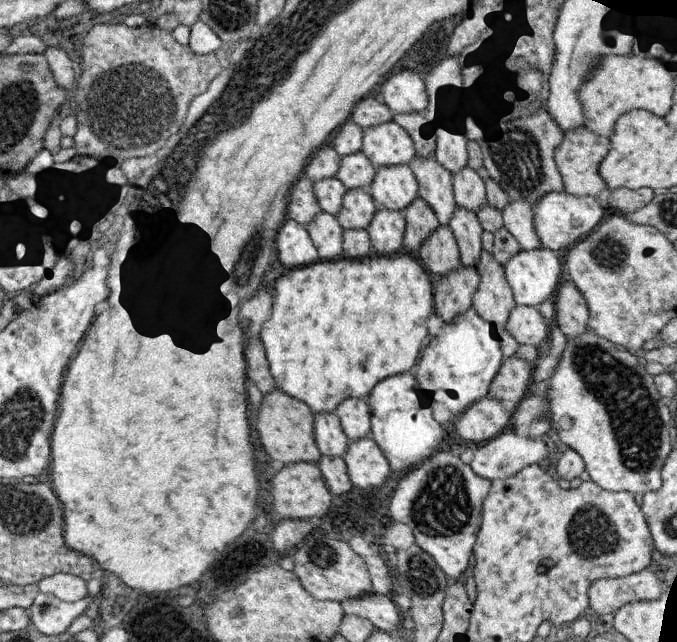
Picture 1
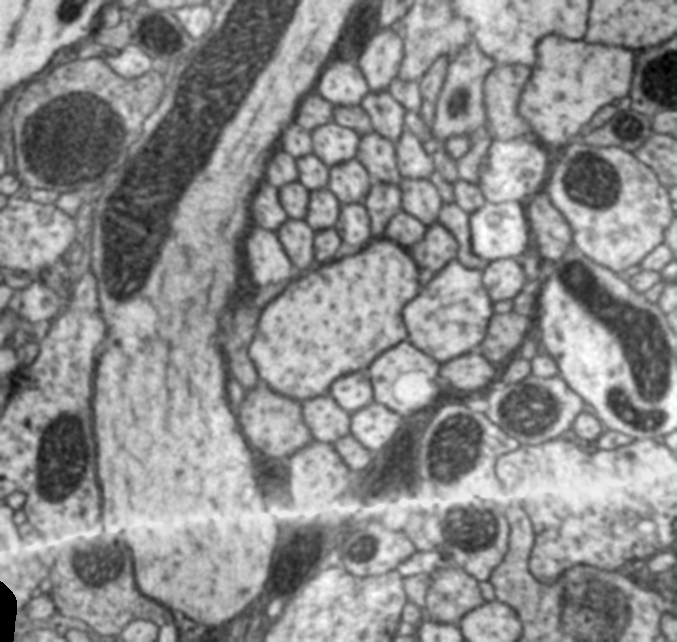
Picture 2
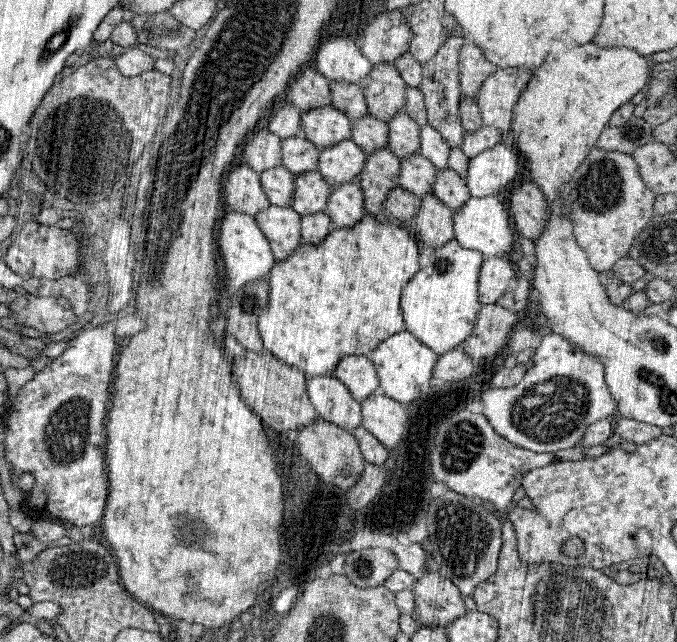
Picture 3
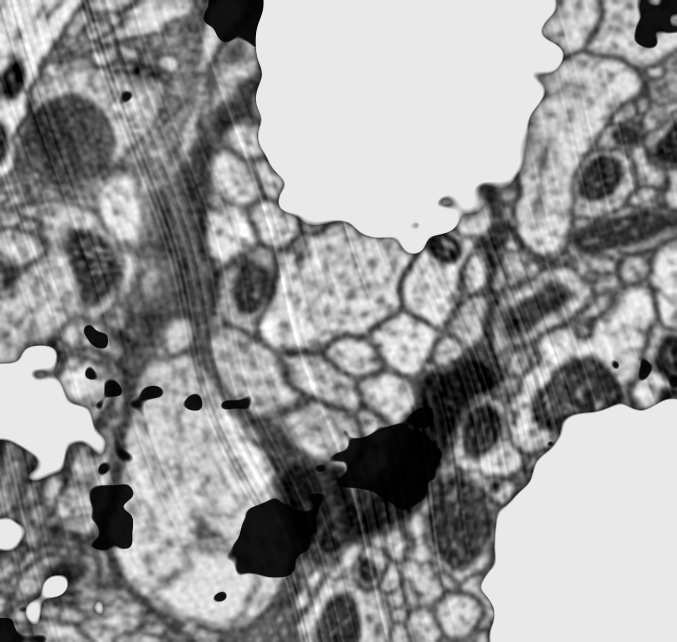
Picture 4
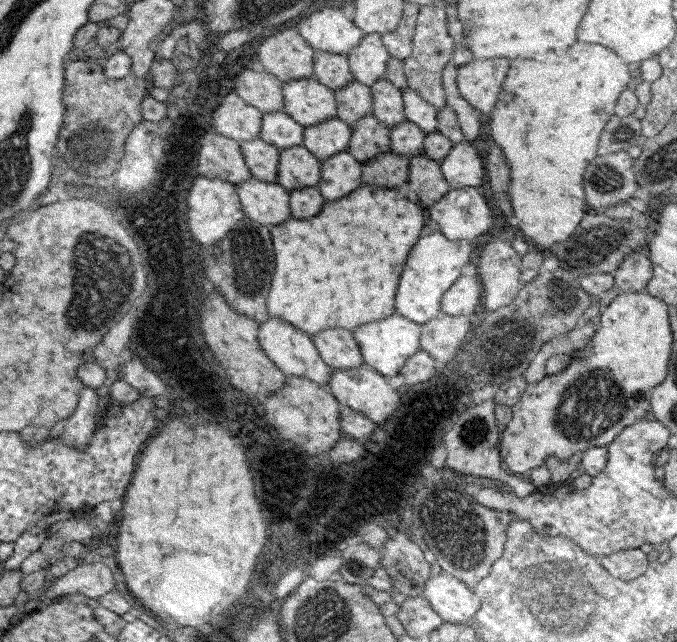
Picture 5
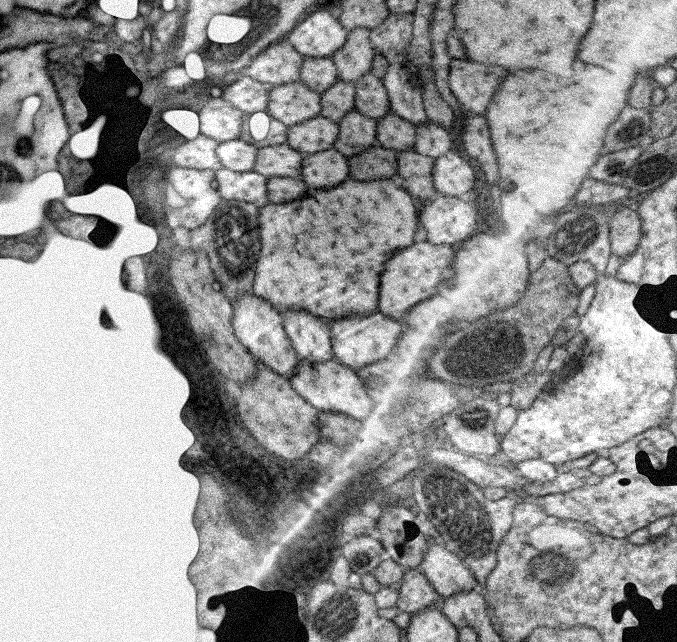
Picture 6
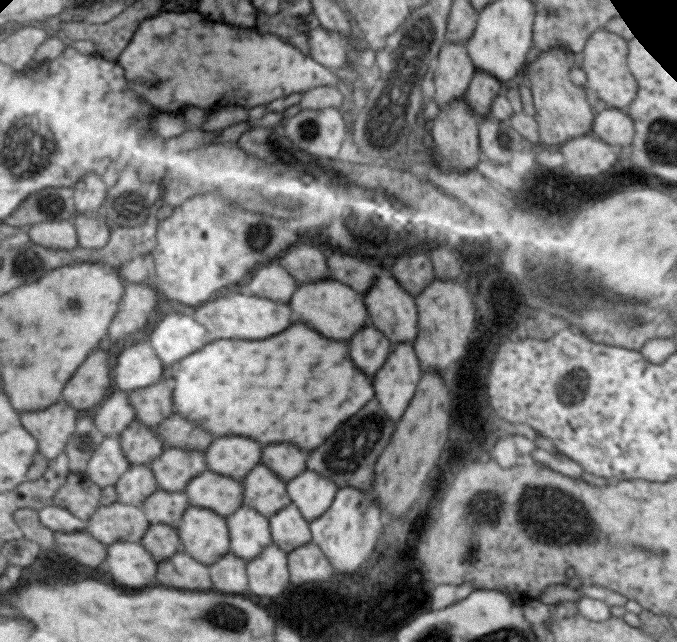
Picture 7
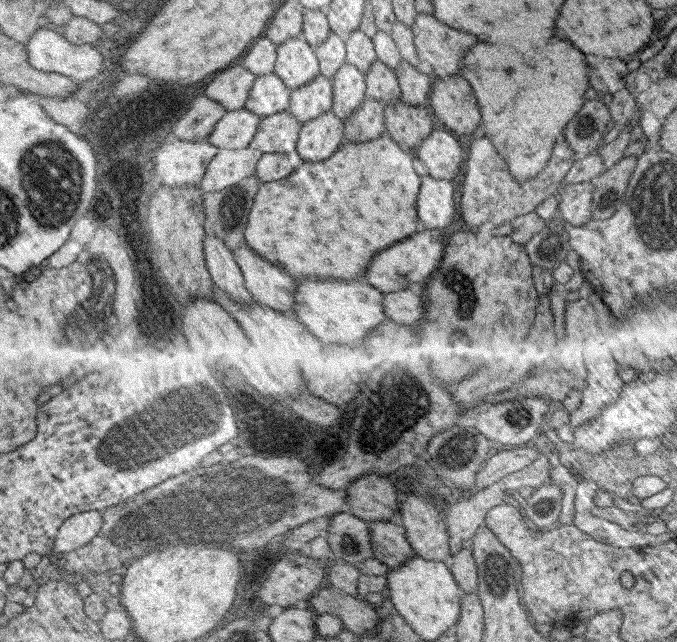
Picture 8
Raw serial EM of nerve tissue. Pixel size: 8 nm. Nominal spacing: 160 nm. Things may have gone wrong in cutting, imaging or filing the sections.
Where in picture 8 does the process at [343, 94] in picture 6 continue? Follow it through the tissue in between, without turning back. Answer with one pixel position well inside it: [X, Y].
[330, 56]

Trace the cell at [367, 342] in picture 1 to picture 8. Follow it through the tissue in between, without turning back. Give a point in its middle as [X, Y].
[315, 222]

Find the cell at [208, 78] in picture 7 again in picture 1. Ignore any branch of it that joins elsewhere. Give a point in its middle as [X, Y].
[507, 453]

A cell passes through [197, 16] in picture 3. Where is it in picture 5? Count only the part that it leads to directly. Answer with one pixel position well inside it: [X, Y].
[147, 18]

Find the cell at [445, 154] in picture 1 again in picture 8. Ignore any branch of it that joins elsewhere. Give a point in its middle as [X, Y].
[346, 11]

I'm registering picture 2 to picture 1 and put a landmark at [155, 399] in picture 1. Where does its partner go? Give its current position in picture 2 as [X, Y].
[170, 436]

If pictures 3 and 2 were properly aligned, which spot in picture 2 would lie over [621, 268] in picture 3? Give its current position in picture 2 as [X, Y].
[628, 264]

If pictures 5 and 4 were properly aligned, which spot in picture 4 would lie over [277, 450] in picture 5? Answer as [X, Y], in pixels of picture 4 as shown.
[278, 452]

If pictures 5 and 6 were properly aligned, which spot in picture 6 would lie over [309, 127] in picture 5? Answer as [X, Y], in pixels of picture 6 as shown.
[300, 135]

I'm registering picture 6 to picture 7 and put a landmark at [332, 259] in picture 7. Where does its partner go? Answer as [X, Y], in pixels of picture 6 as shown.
[387, 367]

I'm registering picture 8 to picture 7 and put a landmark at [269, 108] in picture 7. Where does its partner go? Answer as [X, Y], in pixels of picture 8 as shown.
[556, 416]

